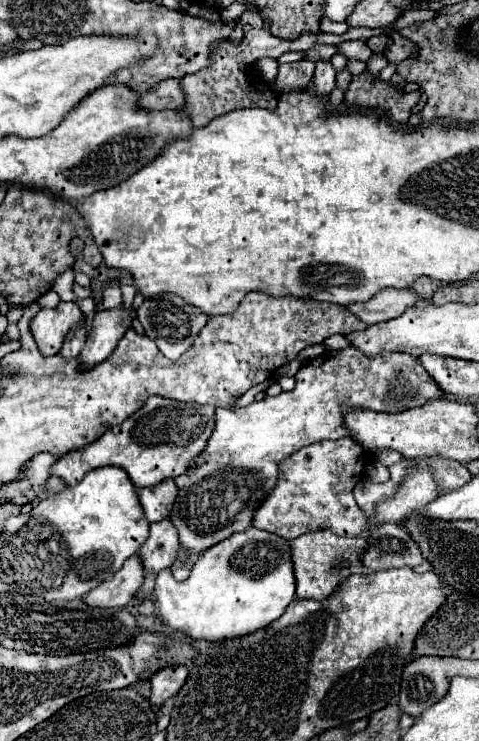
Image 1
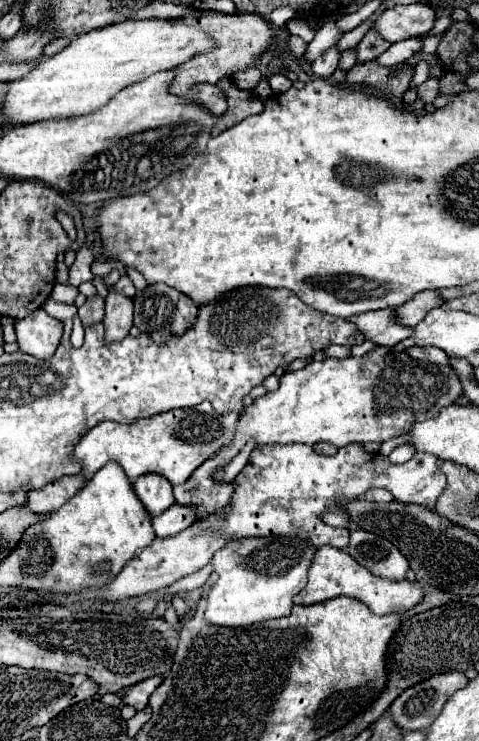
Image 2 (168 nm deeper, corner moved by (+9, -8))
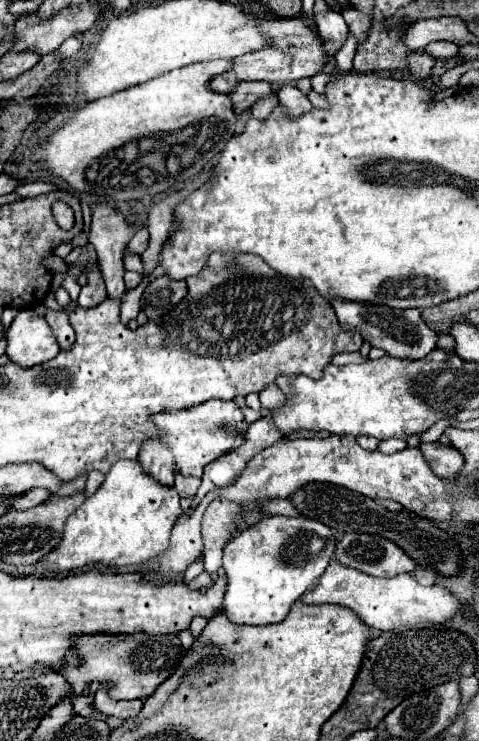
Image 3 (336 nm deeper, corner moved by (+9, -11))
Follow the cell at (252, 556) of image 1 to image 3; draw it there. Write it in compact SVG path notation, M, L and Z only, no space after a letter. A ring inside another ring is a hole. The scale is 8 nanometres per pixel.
M268 516L256 528L246 528L224 546L222 568L228 584L222 612L234 624L278 624L288 616L292 604L324 574L334 548L332 530L302 516Z

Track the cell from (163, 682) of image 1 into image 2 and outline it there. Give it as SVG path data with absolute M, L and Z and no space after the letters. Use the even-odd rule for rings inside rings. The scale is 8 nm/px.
M150 677L146 681L140 681L138 685L134 685L132 689L128 689L124 695L120 695L124 705L130 705L134 709L144 709L148 705L148 697L152 695L152 691L162 683L162 677Z

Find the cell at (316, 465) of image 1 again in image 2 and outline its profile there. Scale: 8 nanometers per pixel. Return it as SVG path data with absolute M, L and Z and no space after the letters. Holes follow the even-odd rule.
M264 445L264 449L252 451L250 461L236 477L234 485L236 493L232 493L232 513L228 515L228 521L226 513L216 513L216 517L204 517L204 521L190 525L178 535L154 539L154 543L136 553L136 557L108 585L104 599L128 601L168 587L208 565L212 553L222 549L228 539L300 535L308 537L316 547L332 545L344 549L350 531L322 523L320 513L376 487L388 489L400 503L418 503L434 509L436 499L446 487L444 473L438 469L438 457L416 451L410 461L394 465L380 453L368 453L364 445L346 445L332 457L316 455L310 445Z

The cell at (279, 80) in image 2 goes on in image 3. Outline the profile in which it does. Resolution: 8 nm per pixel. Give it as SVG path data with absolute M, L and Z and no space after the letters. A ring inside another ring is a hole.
M290 84L278 90L278 100L288 108L288 112L292 112L292 116L300 116L300 112L312 110L312 104L306 98L306 94L302 94L296 86Z

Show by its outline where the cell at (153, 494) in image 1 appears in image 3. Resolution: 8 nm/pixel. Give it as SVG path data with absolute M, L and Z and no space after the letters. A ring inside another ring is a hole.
M146 440L140 448L138 462L142 470L160 482L166 488L174 486L174 472L172 472L172 454L164 444L156 444L156 440Z

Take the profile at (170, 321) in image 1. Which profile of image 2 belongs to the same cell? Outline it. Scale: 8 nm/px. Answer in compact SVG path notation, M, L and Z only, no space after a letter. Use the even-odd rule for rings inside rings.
M164 283L146 285L146 289L142 289L134 297L134 325L158 343L168 341L170 335L182 335L194 323L196 311L198 311L198 307L196 307L196 303L192 303L188 299L188 295L168 287Z

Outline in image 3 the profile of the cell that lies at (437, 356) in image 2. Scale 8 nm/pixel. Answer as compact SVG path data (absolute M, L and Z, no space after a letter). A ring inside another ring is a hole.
M332 300L332 306L338 314L340 324L346 330L356 330L370 346L382 348L386 354L402 356L402 358L424 358L434 350L438 334L428 328L420 320L420 310L394 310L388 306L376 306L376 304L362 304L362 302L346 302L346 300Z

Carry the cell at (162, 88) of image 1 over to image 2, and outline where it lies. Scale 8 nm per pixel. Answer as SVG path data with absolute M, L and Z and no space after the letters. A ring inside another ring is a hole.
M210 83L196 85L196 89L194 89L194 93L192 93L192 99L198 101L202 107L210 109L210 111L216 113L216 115L222 115L222 113L226 113L226 109L228 109L224 91L222 91L218 85L210 85Z

